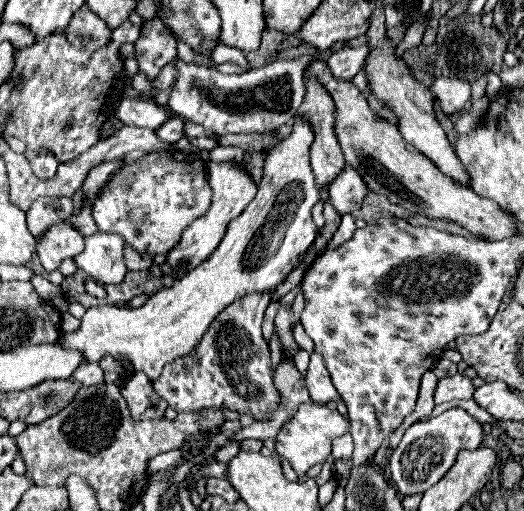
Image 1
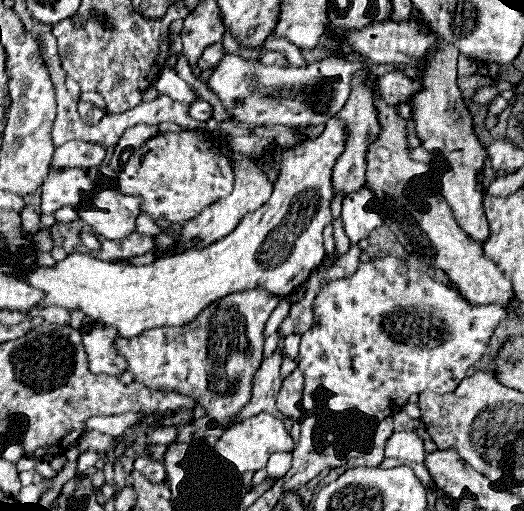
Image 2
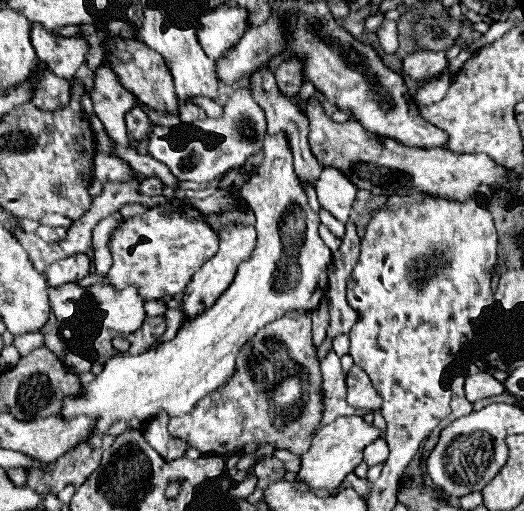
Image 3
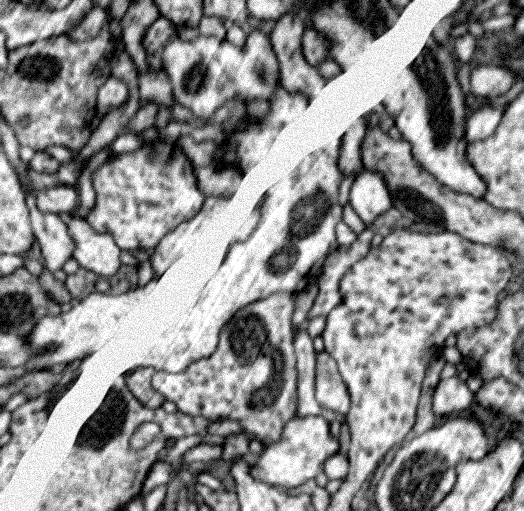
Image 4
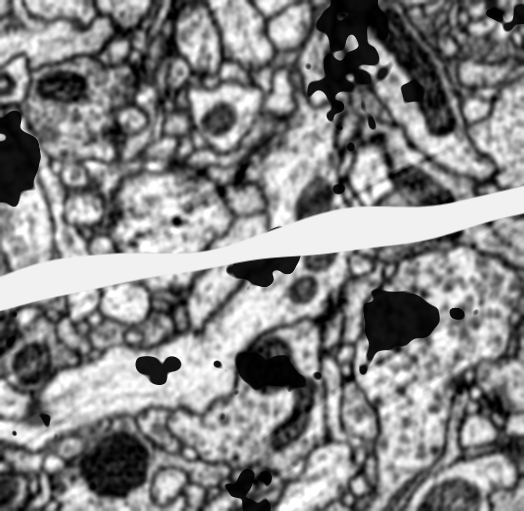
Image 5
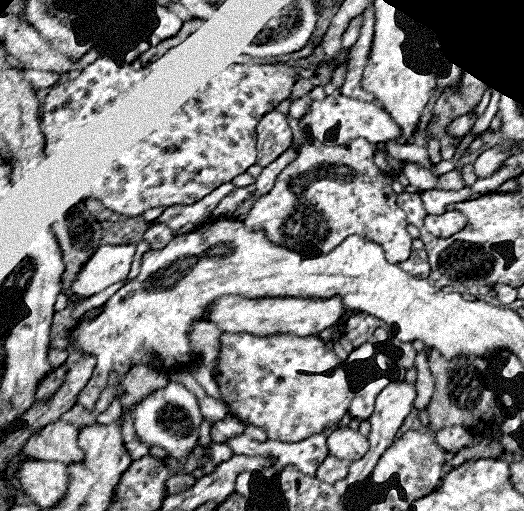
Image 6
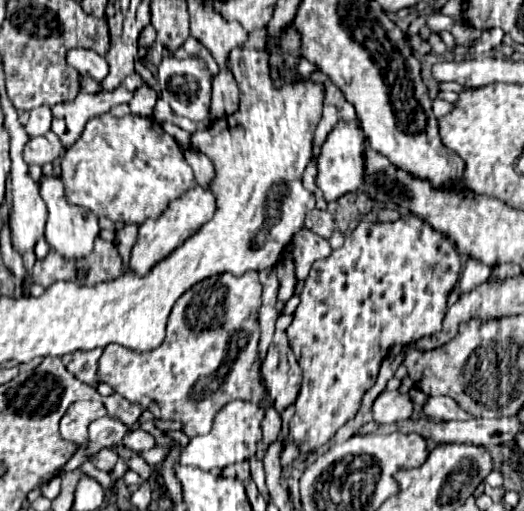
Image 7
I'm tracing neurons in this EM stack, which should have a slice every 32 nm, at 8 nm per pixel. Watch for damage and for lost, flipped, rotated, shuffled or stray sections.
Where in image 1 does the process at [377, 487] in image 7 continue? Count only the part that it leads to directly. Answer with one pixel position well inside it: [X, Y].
[426, 454]

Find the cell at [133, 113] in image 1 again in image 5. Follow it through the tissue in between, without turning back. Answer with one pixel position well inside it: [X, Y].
[130, 120]

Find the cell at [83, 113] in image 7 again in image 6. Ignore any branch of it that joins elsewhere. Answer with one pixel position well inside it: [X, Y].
[306, 454]

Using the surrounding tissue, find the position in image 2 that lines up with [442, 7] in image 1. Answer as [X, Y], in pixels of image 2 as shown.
[520, 79]

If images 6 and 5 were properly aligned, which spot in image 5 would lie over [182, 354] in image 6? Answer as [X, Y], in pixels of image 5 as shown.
[247, 174]

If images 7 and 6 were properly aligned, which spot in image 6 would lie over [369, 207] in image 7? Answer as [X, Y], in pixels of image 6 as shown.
[107, 223]

